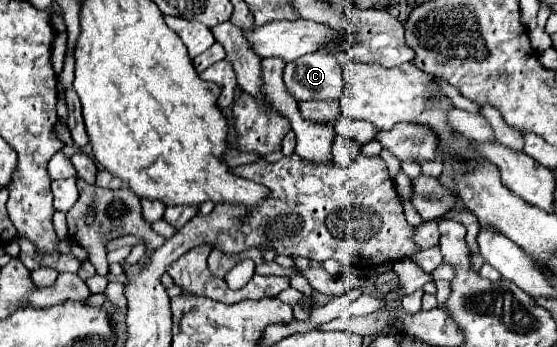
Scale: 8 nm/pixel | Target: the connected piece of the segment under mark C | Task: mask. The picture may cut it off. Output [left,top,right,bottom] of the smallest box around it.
[283,53,343,103]

